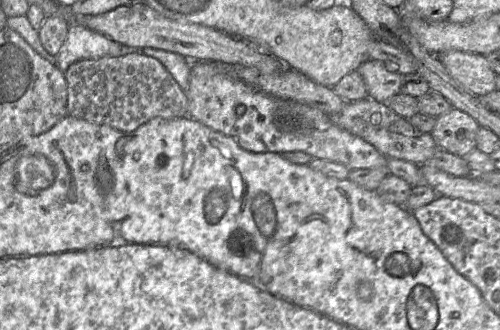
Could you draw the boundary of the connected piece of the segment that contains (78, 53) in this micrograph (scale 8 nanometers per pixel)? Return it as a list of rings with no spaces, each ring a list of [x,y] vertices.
[[[70,23],[67,37],[56,55],[56,66],[64,73],[79,60],[122,56],[135,51],[140,50],[123,46],[81,24]]]

